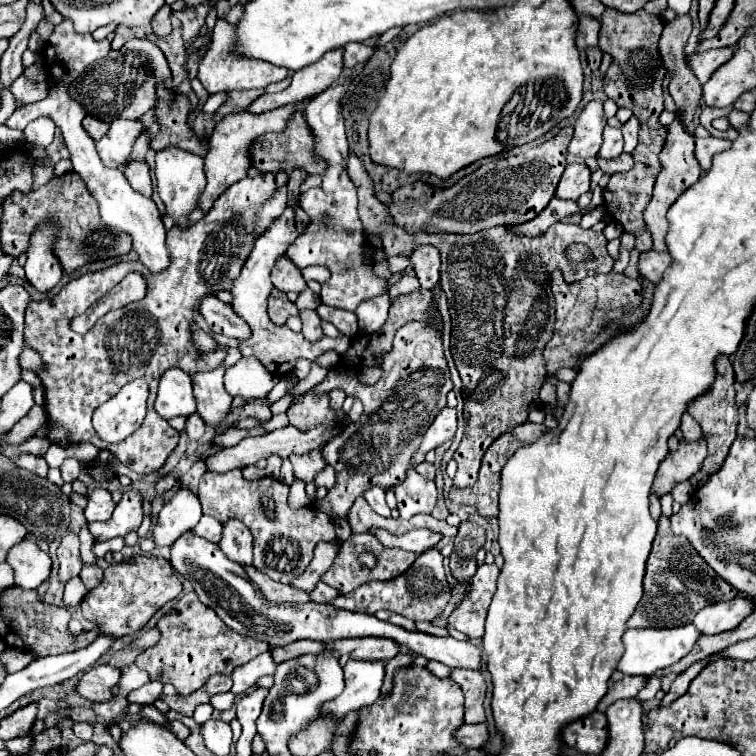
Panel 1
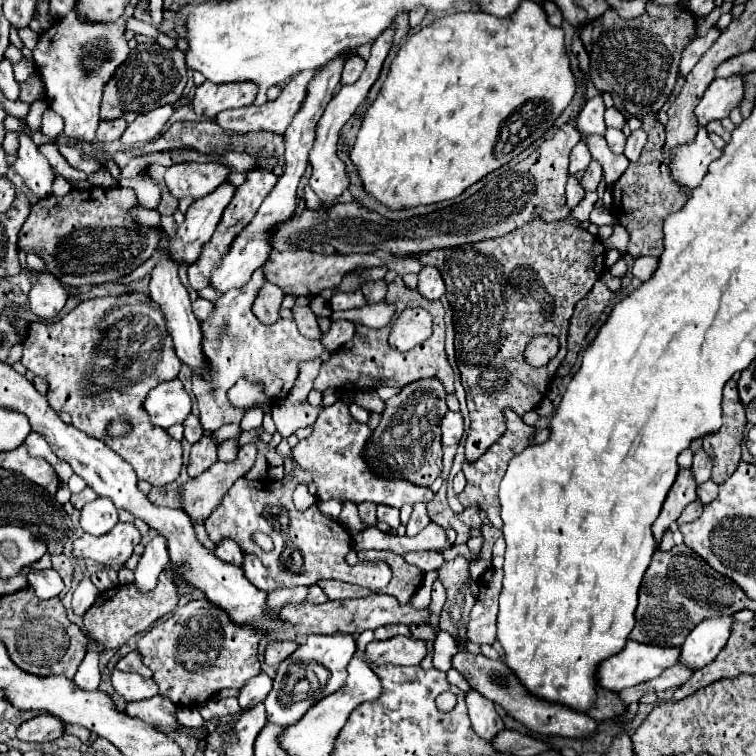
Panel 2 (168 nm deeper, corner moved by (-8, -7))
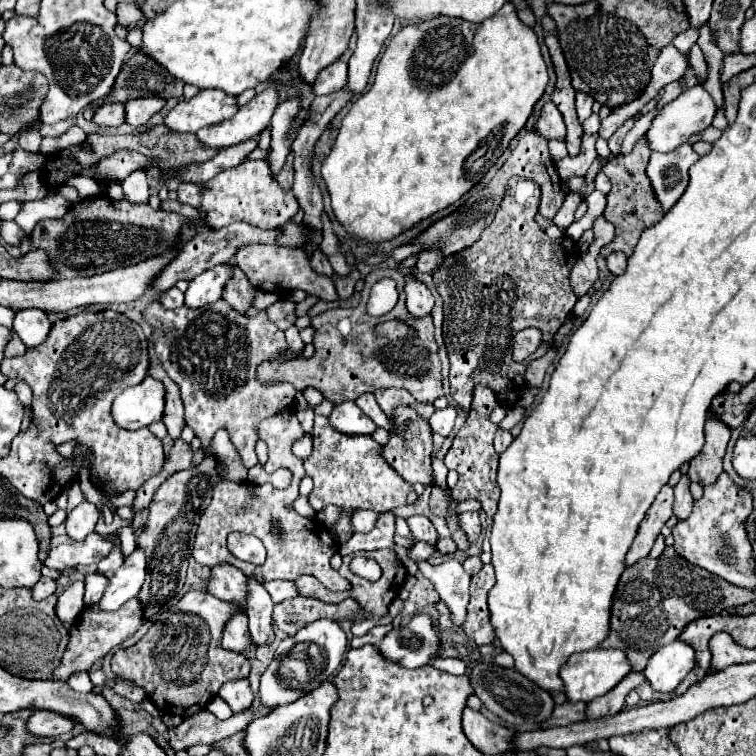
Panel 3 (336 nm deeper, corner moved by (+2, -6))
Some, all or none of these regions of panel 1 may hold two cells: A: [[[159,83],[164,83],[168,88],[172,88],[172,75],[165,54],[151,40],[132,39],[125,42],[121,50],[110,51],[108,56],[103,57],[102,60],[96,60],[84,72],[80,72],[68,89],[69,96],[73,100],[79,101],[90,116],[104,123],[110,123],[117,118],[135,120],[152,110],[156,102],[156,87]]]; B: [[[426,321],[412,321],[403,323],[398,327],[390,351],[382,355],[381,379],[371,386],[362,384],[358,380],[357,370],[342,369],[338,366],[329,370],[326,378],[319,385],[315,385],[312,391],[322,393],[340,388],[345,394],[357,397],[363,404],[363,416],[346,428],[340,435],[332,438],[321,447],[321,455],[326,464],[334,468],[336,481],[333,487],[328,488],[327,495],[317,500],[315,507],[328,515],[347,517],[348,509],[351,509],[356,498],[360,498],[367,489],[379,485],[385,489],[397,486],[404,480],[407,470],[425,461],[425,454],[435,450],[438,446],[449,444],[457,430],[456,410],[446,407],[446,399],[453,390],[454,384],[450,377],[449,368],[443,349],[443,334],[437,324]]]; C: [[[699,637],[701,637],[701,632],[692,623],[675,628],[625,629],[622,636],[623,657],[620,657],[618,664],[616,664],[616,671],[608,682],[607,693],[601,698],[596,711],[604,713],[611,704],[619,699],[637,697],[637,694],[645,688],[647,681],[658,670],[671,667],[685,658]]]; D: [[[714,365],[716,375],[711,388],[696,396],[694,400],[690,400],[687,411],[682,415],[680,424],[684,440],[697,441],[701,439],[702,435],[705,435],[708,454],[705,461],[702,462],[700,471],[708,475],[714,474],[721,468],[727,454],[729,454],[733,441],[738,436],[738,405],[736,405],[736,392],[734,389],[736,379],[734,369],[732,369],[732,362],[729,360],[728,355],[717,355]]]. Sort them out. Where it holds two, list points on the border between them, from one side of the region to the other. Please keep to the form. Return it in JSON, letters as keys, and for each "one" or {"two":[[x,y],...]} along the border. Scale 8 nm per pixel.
{"A":"one","B":{"two":[[445,406],[423,432],[417,449],[411,455],[412,467]]},"C":{"two":[[616,670],[619,669],[630,675],[647,675],[650,678]]},"D":{"two":[[686,412],[699,425],[702,434]]}}

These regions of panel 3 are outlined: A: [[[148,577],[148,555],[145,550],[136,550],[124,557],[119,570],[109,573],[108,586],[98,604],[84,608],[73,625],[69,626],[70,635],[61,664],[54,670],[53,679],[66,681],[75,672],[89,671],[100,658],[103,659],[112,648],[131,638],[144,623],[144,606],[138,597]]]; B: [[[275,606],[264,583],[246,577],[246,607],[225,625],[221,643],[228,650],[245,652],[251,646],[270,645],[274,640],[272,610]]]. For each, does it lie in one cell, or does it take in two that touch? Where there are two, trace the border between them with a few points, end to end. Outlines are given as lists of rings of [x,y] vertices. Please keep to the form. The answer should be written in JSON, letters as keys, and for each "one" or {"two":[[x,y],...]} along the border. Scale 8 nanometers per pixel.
{"A":{"two":[[137,597],[130,598],[114,610],[102,609],[99,603]]},"B":{"two":[[243,613],[247,616],[250,638],[256,644]]}}

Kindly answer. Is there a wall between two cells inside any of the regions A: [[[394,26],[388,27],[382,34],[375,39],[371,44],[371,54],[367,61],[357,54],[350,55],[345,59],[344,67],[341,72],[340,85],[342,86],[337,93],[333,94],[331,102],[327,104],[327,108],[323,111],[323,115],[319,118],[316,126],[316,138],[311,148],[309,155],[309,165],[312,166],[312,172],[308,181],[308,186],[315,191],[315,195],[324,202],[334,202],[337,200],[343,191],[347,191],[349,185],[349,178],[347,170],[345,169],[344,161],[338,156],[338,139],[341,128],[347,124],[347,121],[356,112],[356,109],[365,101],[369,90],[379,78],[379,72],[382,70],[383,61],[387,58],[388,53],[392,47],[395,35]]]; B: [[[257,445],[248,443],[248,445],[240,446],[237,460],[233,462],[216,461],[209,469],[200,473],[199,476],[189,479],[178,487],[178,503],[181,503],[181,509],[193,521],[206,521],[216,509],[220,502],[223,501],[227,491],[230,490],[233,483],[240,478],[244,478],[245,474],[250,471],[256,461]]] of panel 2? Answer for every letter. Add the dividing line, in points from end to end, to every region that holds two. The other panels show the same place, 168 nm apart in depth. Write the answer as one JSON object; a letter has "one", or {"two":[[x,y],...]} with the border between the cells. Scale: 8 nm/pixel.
{"A":{"two":[[366,61],[362,73],[357,80],[342,86]]},"B":"one"}

